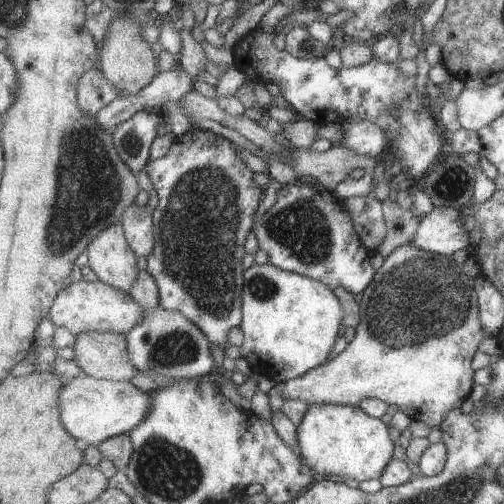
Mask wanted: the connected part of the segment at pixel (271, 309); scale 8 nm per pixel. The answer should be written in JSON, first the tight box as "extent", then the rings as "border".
{"extent":[239,262,343,383],"border":[[[269,262],[262,265],[254,263],[243,272],[242,312],[240,329],[244,339],[239,347],[241,356],[249,361],[252,373],[268,375],[276,383],[301,377],[326,363],[330,350],[343,333],[342,307],[333,291],[328,290],[322,282],[282,270]]]}

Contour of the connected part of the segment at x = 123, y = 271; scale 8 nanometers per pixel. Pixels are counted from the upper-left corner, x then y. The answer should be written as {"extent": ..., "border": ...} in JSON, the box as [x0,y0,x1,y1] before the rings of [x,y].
{"extent":[88,224,138,293],"border":[[[110,224],[88,244],[88,262],[100,281],[130,293],[138,276],[137,255],[125,235],[124,225]]]}

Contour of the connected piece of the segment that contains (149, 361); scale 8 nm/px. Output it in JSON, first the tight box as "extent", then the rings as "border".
{"extent":[126,306,216,380],"border":[[[161,306],[149,311],[126,335],[126,350],[130,362],[142,372],[154,372],[174,380],[208,376],[216,362],[210,352],[210,341],[206,334],[192,324],[184,314],[173,310],[164,310]]]}

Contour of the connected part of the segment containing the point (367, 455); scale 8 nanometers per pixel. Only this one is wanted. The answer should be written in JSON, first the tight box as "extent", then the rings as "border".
{"extent":[296,404,396,483],"border":[[[310,404],[308,410],[302,416],[302,422],[296,426],[298,436],[298,451],[302,462],[315,472],[318,478],[326,474],[336,474],[344,478],[354,478],[359,483],[371,478],[379,479],[386,468],[386,464],[392,459],[396,434],[390,426],[381,419],[370,418],[362,408],[358,406],[340,404]]]}

